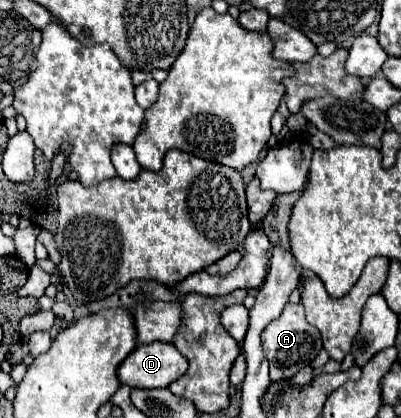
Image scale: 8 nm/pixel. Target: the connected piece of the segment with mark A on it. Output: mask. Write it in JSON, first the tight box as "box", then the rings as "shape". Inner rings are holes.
{"box":[262,302,322,382],"shape":[[[288,302],[284,312],[270,322],[270,326],[262,334],[262,344],[264,344],[264,354],[270,362],[270,380],[280,382],[286,378],[292,378],[302,366],[308,366],[316,354],[322,350],[322,340],[318,328],[306,322],[304,316],[304,306],[302,304],[292,304]]]}

